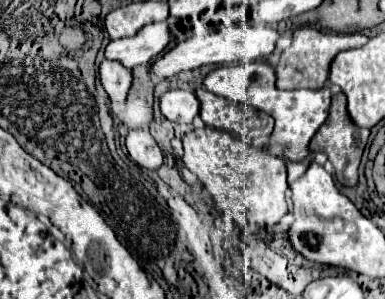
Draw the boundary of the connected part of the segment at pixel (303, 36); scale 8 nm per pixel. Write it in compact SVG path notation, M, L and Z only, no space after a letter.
M301 26L293 32L293 44L283 50L281 60L275 68L277 72L277 88L279 90L301 90L301 88L311 88L319 90L327 84L329 80L329 66L333 58L349 48L359 48L367 44L367 36L363 34L325 34L321 30L315 30L311 26Z

